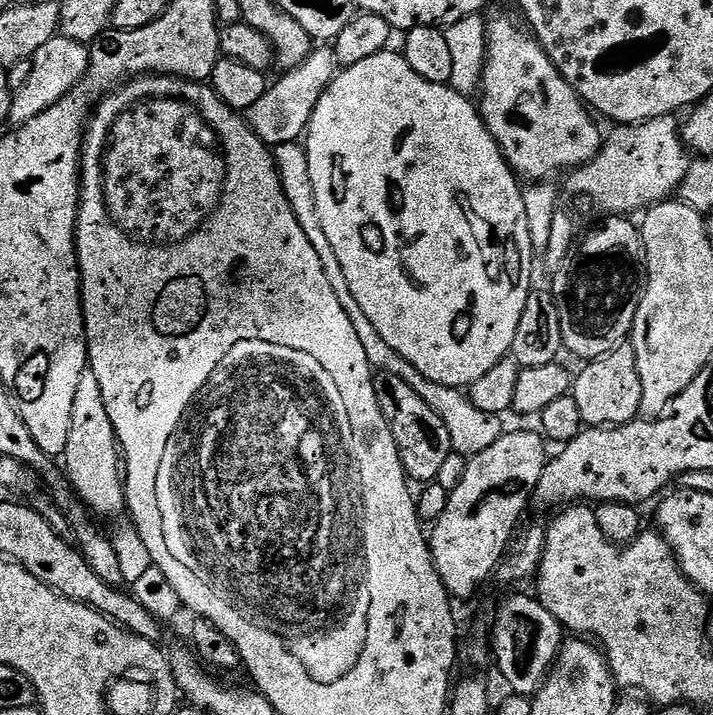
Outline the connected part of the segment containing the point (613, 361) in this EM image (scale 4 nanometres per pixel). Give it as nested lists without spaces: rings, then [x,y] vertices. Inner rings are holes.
[[[630,342],[619,343],[604,357],[587,361],[582,368],[580,373],[575,373],[570,395],[577,402],[585,425],[617,426],[640,416],[642,378],[638,378],[638,358],[634,358],[634,346]]]

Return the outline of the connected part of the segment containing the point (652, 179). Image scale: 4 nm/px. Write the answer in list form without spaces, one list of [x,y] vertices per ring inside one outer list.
[[[670,114],[640,124],[615,125],[614,130],[605,135],[599,154],[567,175],[567,192],[590,200],[604,214],[623,216],[669,199],[679,189],[691,163],[679,134],[679,119],[676,119]]]

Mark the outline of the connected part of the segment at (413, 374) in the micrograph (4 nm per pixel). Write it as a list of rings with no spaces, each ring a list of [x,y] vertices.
[[[372,338],[367,341],[367,346],[368,361],[373,373],[385,372],[394,374],[394,378],[402,378],[402,382],[406,382],[406,386],[410,386],[410,390],[414,390],[414,394],[418,394],[418,398],[422,398],[422,402],[426,402],[426,406],[430,406],[430,410],[434,410],[434,414],[442,418],[442,426],[446,426],[446,434],[450,434],[452,450],[457,457],[459,455],[464,456],[463,458],[477,456],[482,454],[482,450],[486,450],[486,446],[494,446],[494,442],[498,442],[502,434],[502,427],[500,428],[502,420],[499,415],[478,410],[461,389],[447,388],[438,382],[430,382],[430,378],[418,374],[418,370],[414,370],[414,366],[410,366],[410,362],[406,362],[406,358],[402,358],[402,354],[398,354],[398,350],[390,346],[390,342]]]

